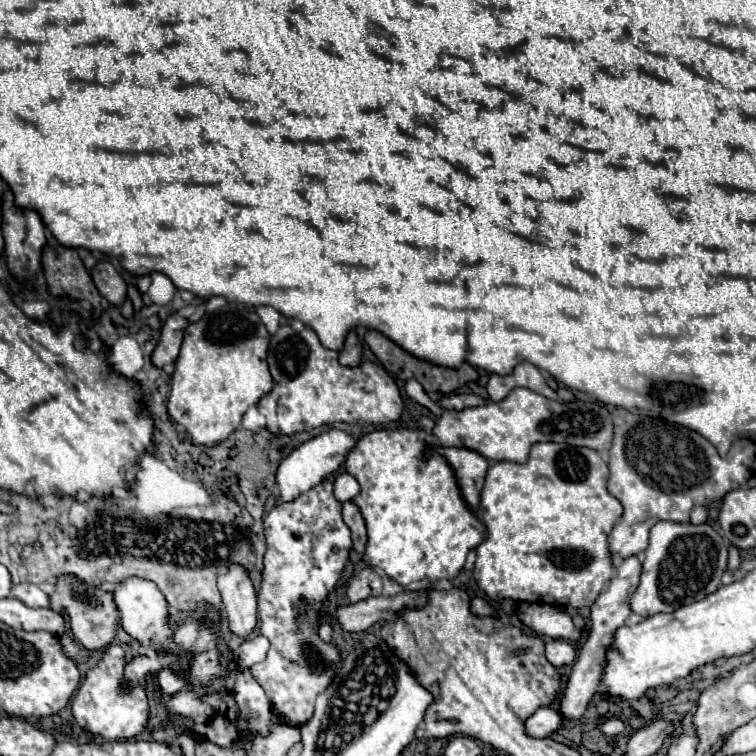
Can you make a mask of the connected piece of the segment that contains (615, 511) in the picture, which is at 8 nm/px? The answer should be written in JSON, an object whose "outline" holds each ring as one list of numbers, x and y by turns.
{"outline":[[546,442,546,444,534,444,530,450,530,458,526,464,516,464,516,462,494,462,488,468,486,482,482,488,480,496,480,516,486,524,488,538,476,548,476,564,474,564,474,578,478,586,488,594,488,598,502,602,502,600,514,600,514,602,540,602,540,604,558,604,564,608,588,608,594,604,596,596,602,592,604,584,612,578,614,570,614,556,608,548,608,534,614,528,616,520,622,516,622,504,616,500,608,488,608,464,600,458,600,454,592,448,578,448,570,444,556,444,556,442]]}

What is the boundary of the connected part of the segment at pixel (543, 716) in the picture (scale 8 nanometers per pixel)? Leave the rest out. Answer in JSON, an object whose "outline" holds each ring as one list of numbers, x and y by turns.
{"outline":[[540,707,524,722,528,736,546,738,550,732,556,732,562,724,562,716,549,707]]}

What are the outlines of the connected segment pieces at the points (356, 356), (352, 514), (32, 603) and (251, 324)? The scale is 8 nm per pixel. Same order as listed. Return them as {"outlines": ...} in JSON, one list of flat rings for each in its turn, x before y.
{"outlines":[[[354,330,348,332,346,340,344,340,344,348,340,350,340,364,342,366,358,366,362,358,362,346,360,346,360,340,356,336]],[[344,502,342,504,342,518,346,522,346,526,350,528,352,532,352,544,354,544,354,550,364,554,364,548,366,548,366,540,368,540,368,534,366,534,366,524,364,524,364,516,360,516,360,508,356,508,354,502]],[[18,584,14,596,30,608,48,608,48,594,34,584]],[[234,304,232,310,208,312,198,322,188,324,172,374,168,414,190,434,194,444,214,446,226,440,240,426,248,406,272,390,266,362,268,344,270,332,252,306]]]}

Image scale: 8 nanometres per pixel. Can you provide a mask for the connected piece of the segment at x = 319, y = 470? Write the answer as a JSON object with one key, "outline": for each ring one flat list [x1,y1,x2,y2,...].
{"outline":[[330,428,330,430,310,438,308,442,300,444,298,448,294,448,282,460,282,464,276,472,276,494,278,494,278,498,288,502,288,500,294,500,298,494,310,490,314,484,324,480,328,474,336,472,344,464,344,456,348,456,348,452,354,446,356,446,356,438,352,436,352,432,342,430,342,428]]}

